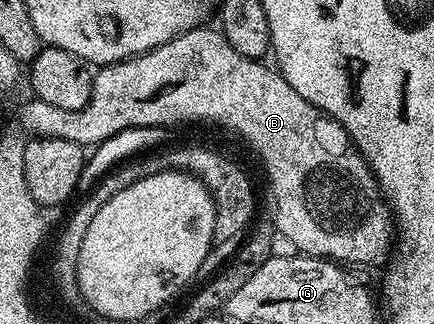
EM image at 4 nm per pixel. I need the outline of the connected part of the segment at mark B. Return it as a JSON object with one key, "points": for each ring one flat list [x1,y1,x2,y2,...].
{"points":[[200,26,189,30,140,56,134,56,116,64,102,65,94,73,92,96,83,109,63,110,59,106,51,106,49,103,36,98,29,99,28,104,23,104,19,108,18,127,31,138,64,140,84,146,103,146,106,140,111,140,118,132,127,132,130,128,155,128,158,124,179,124,182,120,212,120,215,124,224,124,225,127,239,132,240,138,259,154,259,160,263,163,263,172,267,175,267,192,271,195,271,220,275,223,273,226,275,232,285,234,285,238,291,239,296,250,308,256,326,258,343,266,379,263,382,265,388,259,387,247,390,244,392,247,393,244,393,213,379,187,379,183,375,181,375,175,371,173,370,164,349,138,347,131,332,116,323,115,317,106,313,106,313,102,305,102,305,98,301,98,301,94,297,94,297,90,293,90,293,86,289,86,289,82,285,82,282,74,270,63,267,65,267,62,263,60,250,60,245,58,245,54,237,54,237,50,233,50,233,46,229,46,229,42,223,36,222,31,216,30,214,27,212,27,213,29,207,27]]}

